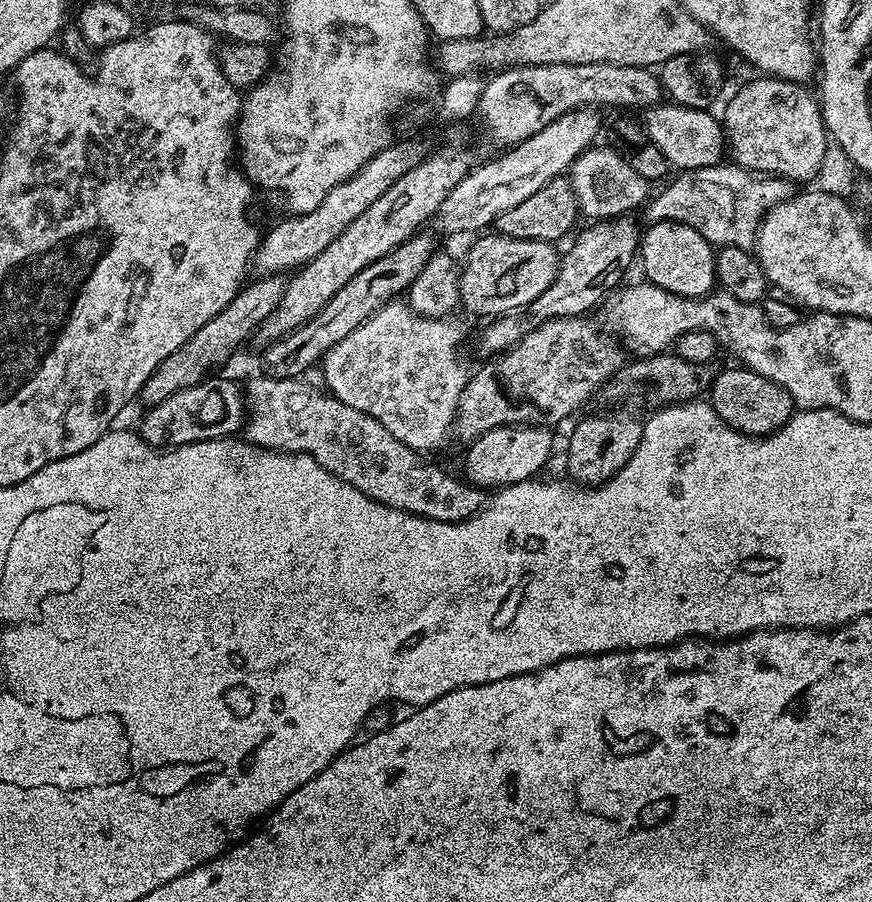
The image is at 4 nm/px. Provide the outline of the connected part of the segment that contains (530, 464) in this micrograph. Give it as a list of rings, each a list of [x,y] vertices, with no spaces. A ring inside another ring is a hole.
[[[505,424],[482,434],[467,445],[468,457],[464,460],[467,479],[485,490],[499,490],[506,484],[539,477],[552,456],[552,436],[548,432],[551,431],[547,427],[534,424]]]

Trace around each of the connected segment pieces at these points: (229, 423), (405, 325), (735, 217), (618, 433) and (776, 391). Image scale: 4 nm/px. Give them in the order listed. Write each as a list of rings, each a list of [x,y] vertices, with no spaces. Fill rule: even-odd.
[[[213,374],[178,394],[170,394],[162,402],[151,405],[140,420],[138,431],[151,448],[164,448],[177,444],[189,444],[195,440],[219,440],[231,437],[245,427],[246,396],[232,380],[221,374]]]
[[[389,302],[382,305],[370,318],[366,318],[366,322],[362,322],[362,326],[358,326],[358,330],[354,330],[352,334],[346,334],[346,338],[342,338],[342,342],[338,342],[322,357],[324,380],[328,383],[327,391],[331,395],[337,396],[342,402],[346,402],[346,406],[354,406],[354,410],[362,410],[362,414],[370,414],[378,422],[382,422],[382,426],[386,426],[386,430],[390,430],[390,434],[394,434],[394,438],[398,438],[418,453],[428,454],[431,448],[442,447],[448,432],[450,436],[453,431],[456,409],[460,406],[462,392],[470,377],[470,368],[464,365],[464,356],[460,353],[460,347],[464,344],[464,328],[454,319],[456,318],[420,316],[407,302]]]
[[[719,162],[705,168],[689,168],[686,174],[680,174],[673,184],[665,183],[660,193],[653,195],[643,209],[645,221],[657,224],[663,220],[673,220],[676,224],[685,224],[694,231],[700,232],[713,246],[733,244],[739,248],[755,249],[757,232],[772,208],[786,202],[794,195],[793,181],[785,180],[783,176],[774,176],[762,172],[754,172],[751,168],[741,168],[739,163]]]
[[[604,412],[601,416],[588,416],[585,420],[579,420],[575,421],[576,429],[568,440],[569,474],[567,475],[581,486],[599,486],[614,474],[618,474],[618,470],[622,470],[626,462],[630,462],[634,450],[638,450],[638,442],[644,433],[644,420],[636,417],[632,412]]]
[[[743,366],[717,371],[710,389],[710,403],[728,427],[747,436],[768,436],[794,415],[792,396],[778,382],[762,378]]]

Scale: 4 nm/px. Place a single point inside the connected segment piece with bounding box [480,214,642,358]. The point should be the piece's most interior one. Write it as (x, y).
(597, 262)

